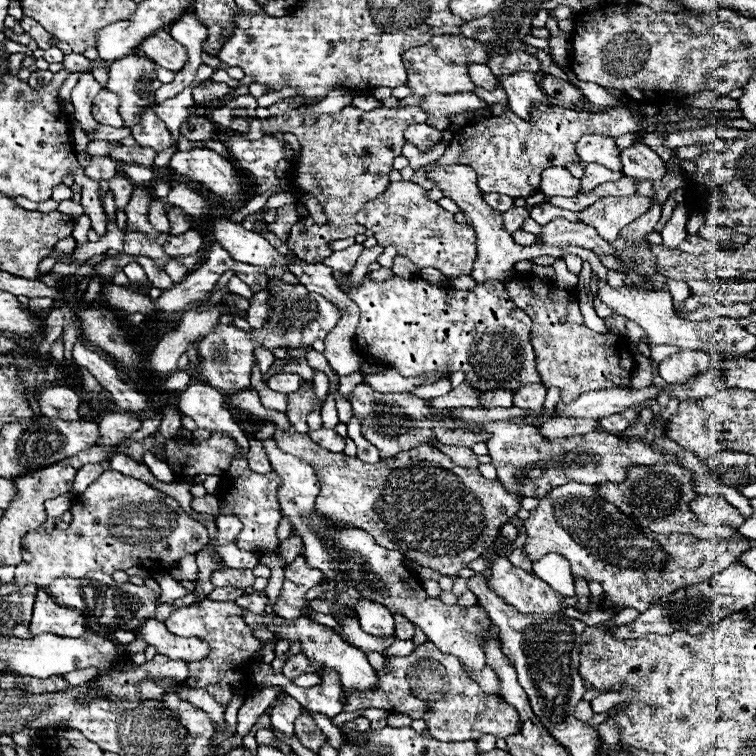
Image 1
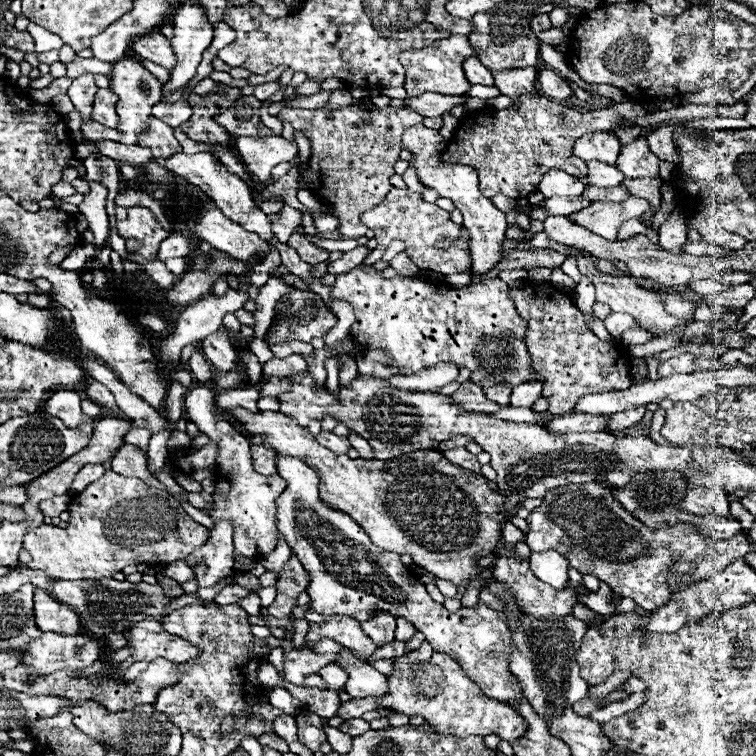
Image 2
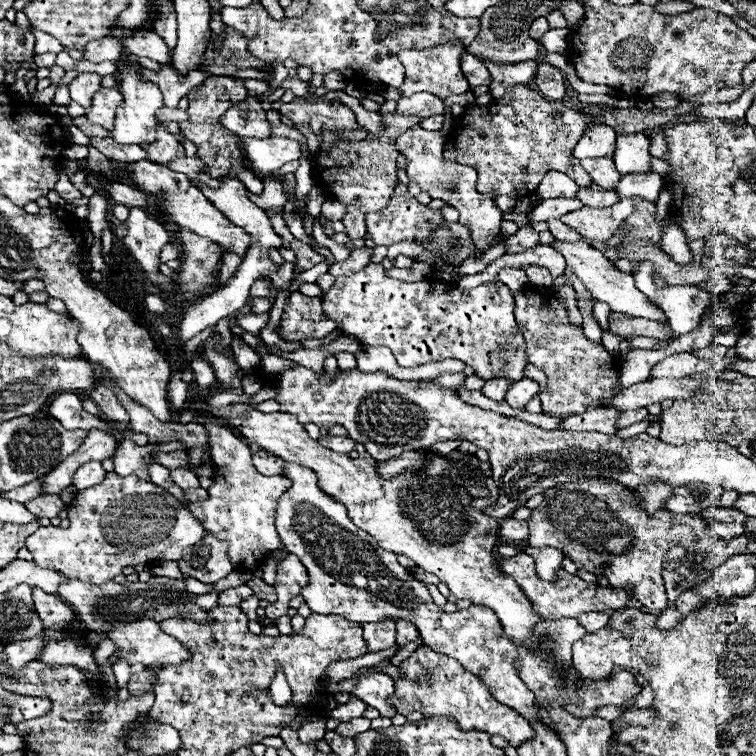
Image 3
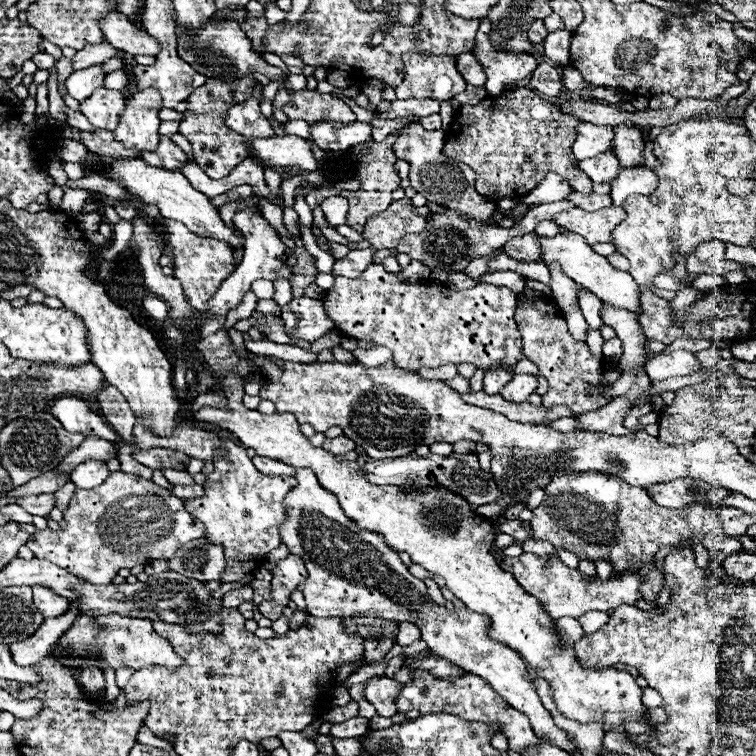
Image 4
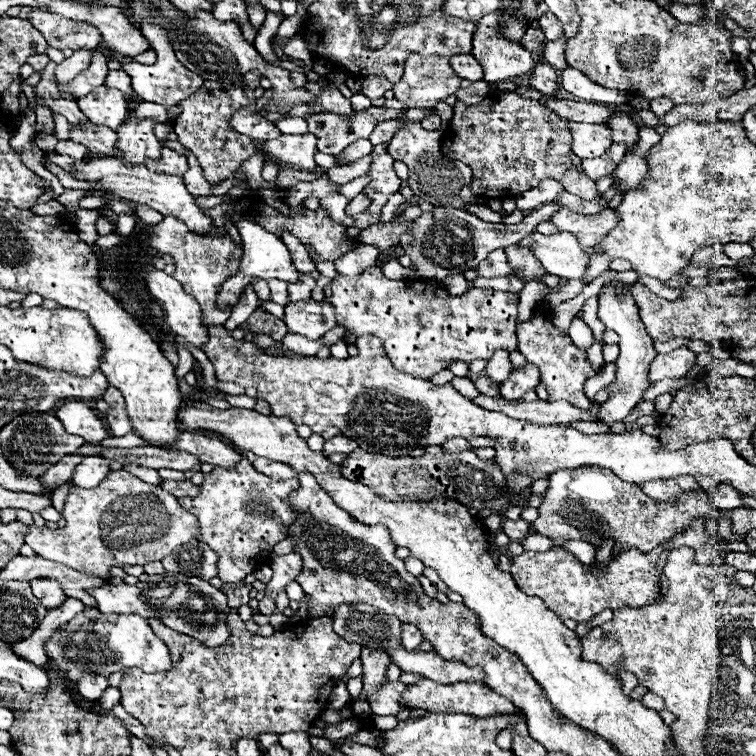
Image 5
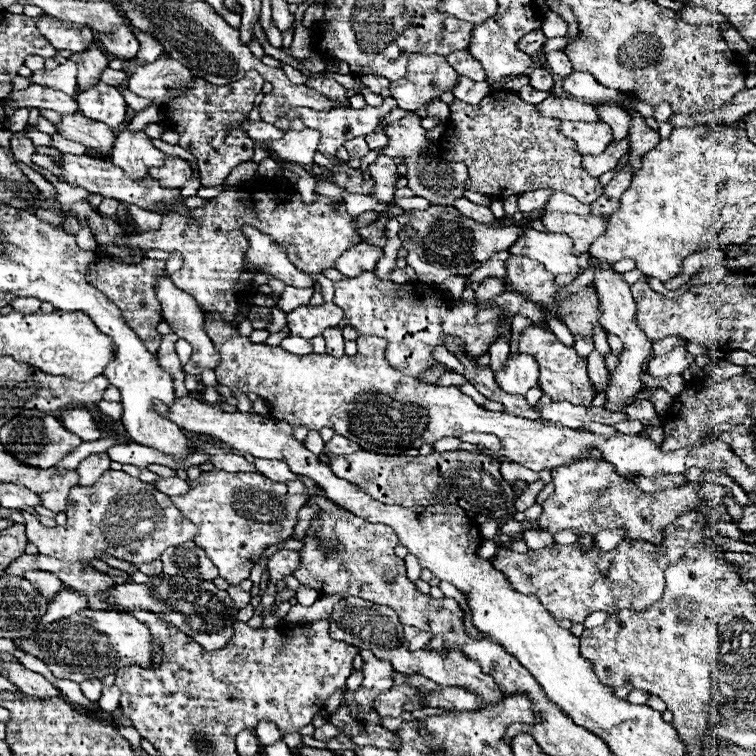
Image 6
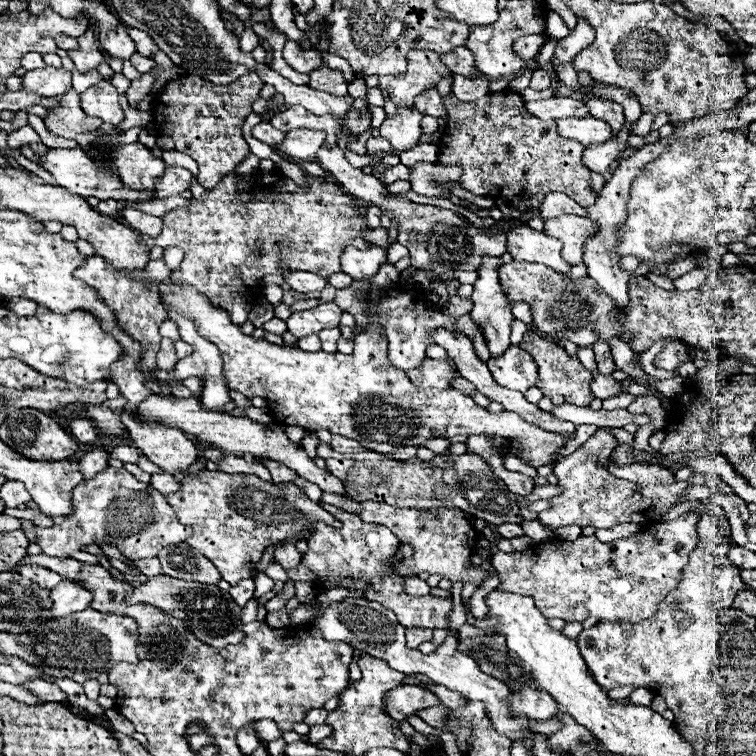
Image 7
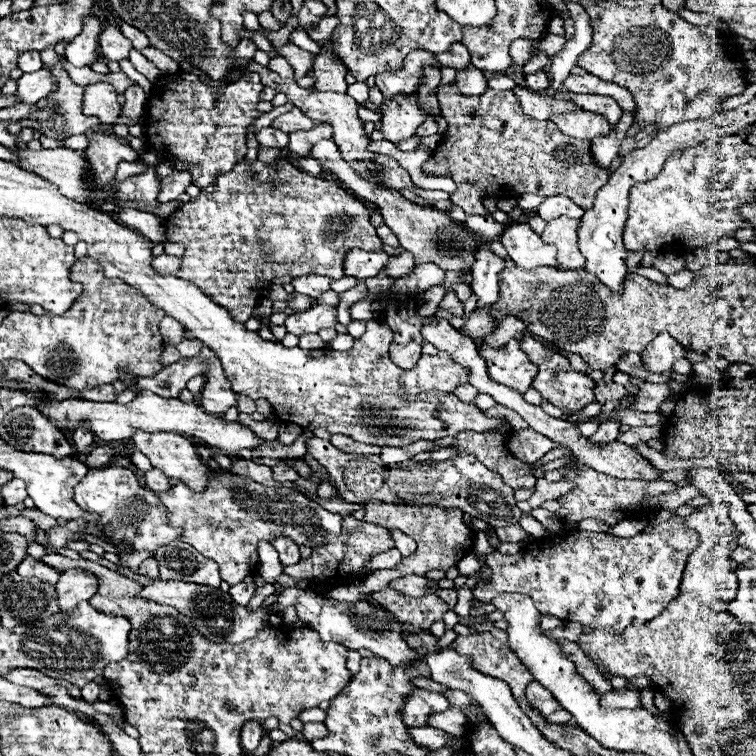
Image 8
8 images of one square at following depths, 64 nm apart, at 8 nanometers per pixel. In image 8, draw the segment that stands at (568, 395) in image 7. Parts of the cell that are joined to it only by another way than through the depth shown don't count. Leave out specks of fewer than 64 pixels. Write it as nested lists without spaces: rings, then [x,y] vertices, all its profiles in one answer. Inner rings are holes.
[[[524,338],[520,342],[522,350],[528,354],[528,358],[538,366],[538,376],[536,380],[532,382],[532,388],[538,390],[542,394],[542,398],[554,406],[558,406],[560,410],[570,410],[570,412],[576,412],[576,410],[582,410],[586,404],[594,402],[594,386],[596,382],[590,378],[590,376],[584,376],[584,374],[576,374],[568,362],[568,358],[564,358],[562,354],[558,352],[552,352],[550,348],[546,348],[542,342],[534,340],[534,338]]]

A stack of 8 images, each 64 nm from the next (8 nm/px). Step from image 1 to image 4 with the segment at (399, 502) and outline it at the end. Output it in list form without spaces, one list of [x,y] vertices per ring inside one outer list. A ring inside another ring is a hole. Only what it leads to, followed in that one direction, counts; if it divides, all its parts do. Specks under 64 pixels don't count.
[[[228,374],[219,376],[219,379],[228,398],[228,408],[216,410],[204,406],[192,414],[194,422],[212,424],[230,432],[244,448],[254,448],[258,456],[274,458],[294,468],[310,468],[316,474],[320,486],[340,500],[346,516],[362,526],[362,530],[376,530],[384,534],[388,546],[398,552],[408,552],[416,564],[424,566],[428,572],[440,574],[454,596],[458,596],[470,610],[488,616],[492,624],[488,636],[516,650],[524,658],[524,662],[550,684],[554,702],[566,718],[580,724],[602,722],[604,732],[620,728],[624,740],[628,740],[638,750],[650,752],[648,748],[634,742],[636,736],[648,732],[654,734],[656,730],[656,726],[648,722],[648,710],[640,702],[642,688],[628,672],[618,672],[612,668],[586,668],[576,660],[574,644],[566,644],[566,640],[554,626],[554,618],[550,618],[540,602],[526,594],[522,586],[512,578],[512,574],[504,572],[498,566],[496,558],[490,554],[496,536],[496,528],[490,520],[476,516],[476,512],[472,512],[470,504],[464,498],[444,488],[406,494],[398,486],[384,488],[370,484],[360,472],[364,458],[358,458],[354,462],[338,462],[334,454],[322,448],[314,448],[308,442],[292,414],[268,416],[256,410],[248,410],[242,404],[245,392],[240,376]]]

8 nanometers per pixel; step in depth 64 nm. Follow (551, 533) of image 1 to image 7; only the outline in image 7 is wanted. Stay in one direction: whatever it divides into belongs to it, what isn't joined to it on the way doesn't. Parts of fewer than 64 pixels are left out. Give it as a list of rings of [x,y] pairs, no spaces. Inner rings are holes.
[[[600,428],[594,436],[590,436],[584,446],[580,446],[574,454],[562,458],[554,472],[558,476],[558,484],[564,488],[562,494],[552,498],[552,508],[540,512],[540,522],[552,530],[560,526],[618,526],[622,522],[632,524],[644,524],[650,526],[652,522],[660,519],[678,502],[678,496],[688,488],[688,482],[672,482],[672,484],[654,484],[654,486],[642,486],[636,482],[620,482],[618,478],[612,478],[604,470],[604,462],[610,458],[616,438],[610,432],[610,428]],[[586,452],[590,452],[594,458],[586,458]],[[656,502],[656,504],[654,504]]]

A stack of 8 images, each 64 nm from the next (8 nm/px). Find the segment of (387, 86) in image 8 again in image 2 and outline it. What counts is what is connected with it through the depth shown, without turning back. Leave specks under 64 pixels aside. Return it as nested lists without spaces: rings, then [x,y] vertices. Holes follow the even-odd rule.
[[[452,36],[444,40],[436,40],[428,48],[420,50],[404,50],[400,54],[400,64],[406,68],[406,84],[404,90],[408,94],[424,94],[424,90],[432,90],[438,94],[452,94],[452,96],[464,96],[470,90],[470,82],[464,76],[462,62],[468,56],[476,56],[470,48],[468,38],[464,36]]]

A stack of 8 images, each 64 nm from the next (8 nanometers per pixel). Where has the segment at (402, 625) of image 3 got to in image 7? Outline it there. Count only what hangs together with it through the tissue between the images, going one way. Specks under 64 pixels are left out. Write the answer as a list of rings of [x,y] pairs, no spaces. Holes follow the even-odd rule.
[[[420,628],[406,630],[408,648],[418,648],[422,642],[432,642],[432,630],[420,630]]]

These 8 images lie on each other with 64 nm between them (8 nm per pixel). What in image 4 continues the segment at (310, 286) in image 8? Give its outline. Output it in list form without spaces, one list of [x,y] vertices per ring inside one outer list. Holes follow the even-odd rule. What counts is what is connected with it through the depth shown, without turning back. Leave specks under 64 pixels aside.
[[[244,208],[244,210],[236,212],[234,214],[234,226],[244,236],[244,256],[242,256],[242,262],[236,266],[236,270],[222,282],[218,292],[208,302],[208,312],[214,316],[224,316],[232,308],[236,308],[242,302],[244,294],[250,290],[250,284],[254,280],[262,280],[262,278],[264,280],[276,280],[276,278],[288,278],[290,280],[292,278],[292,268],[286,266],[286,262],[282,260],[282,256],[286,256],[288,248],[284,246],[284,242],[276,234],[276,230],[264,220],[264,216],[260,214],[258,208]]]

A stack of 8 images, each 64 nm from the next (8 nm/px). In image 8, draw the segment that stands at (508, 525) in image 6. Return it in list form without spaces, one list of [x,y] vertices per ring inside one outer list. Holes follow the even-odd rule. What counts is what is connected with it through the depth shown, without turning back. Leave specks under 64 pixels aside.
[[[512,524],[506,528],[496,528],[496,534],[498,534],[500,542],[522,542],[528,536],[518,524]]]

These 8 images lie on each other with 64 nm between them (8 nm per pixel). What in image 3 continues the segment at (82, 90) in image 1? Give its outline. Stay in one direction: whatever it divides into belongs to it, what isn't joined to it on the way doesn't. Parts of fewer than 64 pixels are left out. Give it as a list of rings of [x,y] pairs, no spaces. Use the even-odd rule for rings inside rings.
[[[80,72],[72,82],[70,82],[70,98],[88,108],[88,102],[92,102],[92,94],[100,90],[100,80],[102,76],[96,72]]]

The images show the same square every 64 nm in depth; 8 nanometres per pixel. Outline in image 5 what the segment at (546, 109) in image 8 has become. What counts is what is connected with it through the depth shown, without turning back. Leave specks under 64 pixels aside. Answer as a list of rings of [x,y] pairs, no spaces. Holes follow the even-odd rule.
[[[550,98],[544,104],[556,116],[568,122],[588,122],[588,124],[606,124],[610,108],[596,102],[576,102],[576,100],[556,100]]]

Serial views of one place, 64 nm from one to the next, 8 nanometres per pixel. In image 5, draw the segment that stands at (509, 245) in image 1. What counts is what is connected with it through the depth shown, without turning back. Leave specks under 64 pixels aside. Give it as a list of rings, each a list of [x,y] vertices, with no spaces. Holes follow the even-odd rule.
[[[406,122],[402,124],[388,144],[388,154],[394,160],[400,160],[408,166],[408,184],[412,192],[434,206],[456,206],[462,208],[466,202],[480,204],[480,200],[468,188],[472,180],[472,170],[458,162],[458,164],[444,164],[444,154],[440,150],[440,134],[424,130],[420,122]]]

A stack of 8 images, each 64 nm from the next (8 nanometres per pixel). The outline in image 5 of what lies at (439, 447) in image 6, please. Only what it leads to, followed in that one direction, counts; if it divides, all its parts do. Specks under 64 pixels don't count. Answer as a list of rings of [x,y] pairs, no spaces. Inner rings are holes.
[[[450,438],[444,444],[440,444],[444,452],[460,452],[460,450],[468,450],[470,444],[466,438]]]

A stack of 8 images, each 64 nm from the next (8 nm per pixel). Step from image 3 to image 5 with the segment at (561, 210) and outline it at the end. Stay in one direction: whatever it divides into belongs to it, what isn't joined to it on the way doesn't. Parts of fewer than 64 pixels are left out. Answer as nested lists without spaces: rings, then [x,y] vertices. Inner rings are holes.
[[[546,204],[534,212],[530,212],[520,224],[490,224],[482,222],[476,216],[458,210],[458,208],[444,208],[438,206],[430,212],[424,212],[420,218],[412,222],[412,228],[400,236],[402,250],[410,256],[412,266],[418,270],[418,276],[424,280],[444,280],[454,274],[464,274],[472,268],[476,268],[492,250],[496,248],[508,248],[522,238],[526,238],[530,232],[536,230],[536,226],[544,220],[548,220],[560,206]]]

